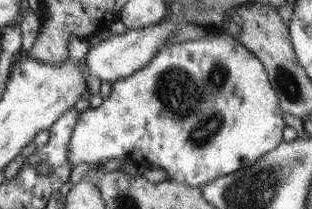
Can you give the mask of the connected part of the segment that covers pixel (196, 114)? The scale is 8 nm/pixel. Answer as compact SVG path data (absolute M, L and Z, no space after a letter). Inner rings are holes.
M213 24L216 30L211 36L203 36L193 41L181 41L180 43L166 44L158 49L153 59L149 60L147 66L136 71L132 76L127 76L112 83L111 93L104 100L99 108L87 108L81 113L70 141L69 163L71 167L86 162L89 165L100 165L105 160L132 161L136 164L143 164L145 167L161 168L167 174L167 180L177 182L177 184L187 184L193 188L205 186L211 180L221 176L227 176L237 172L241 168L251 166L257 162L267 152L274 150L281 142L283 128L286 123L283 121L284 111L280 108L278 96L270 86L267 72L263 63L250 51L245 48L237 39L229 34L220 31L219 24Z

